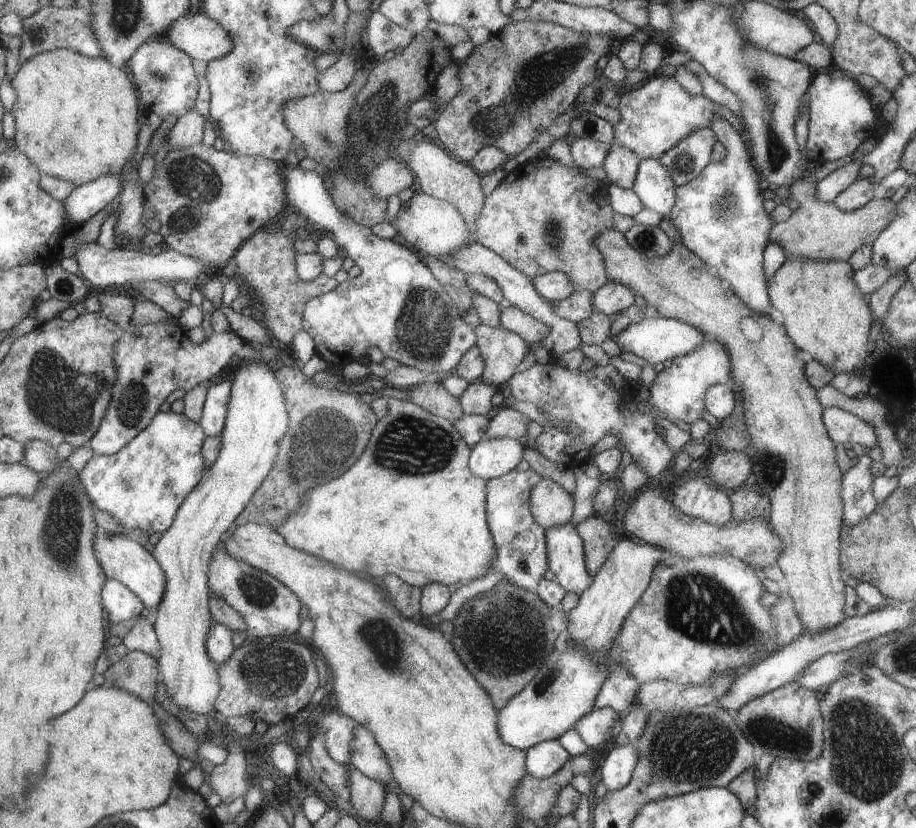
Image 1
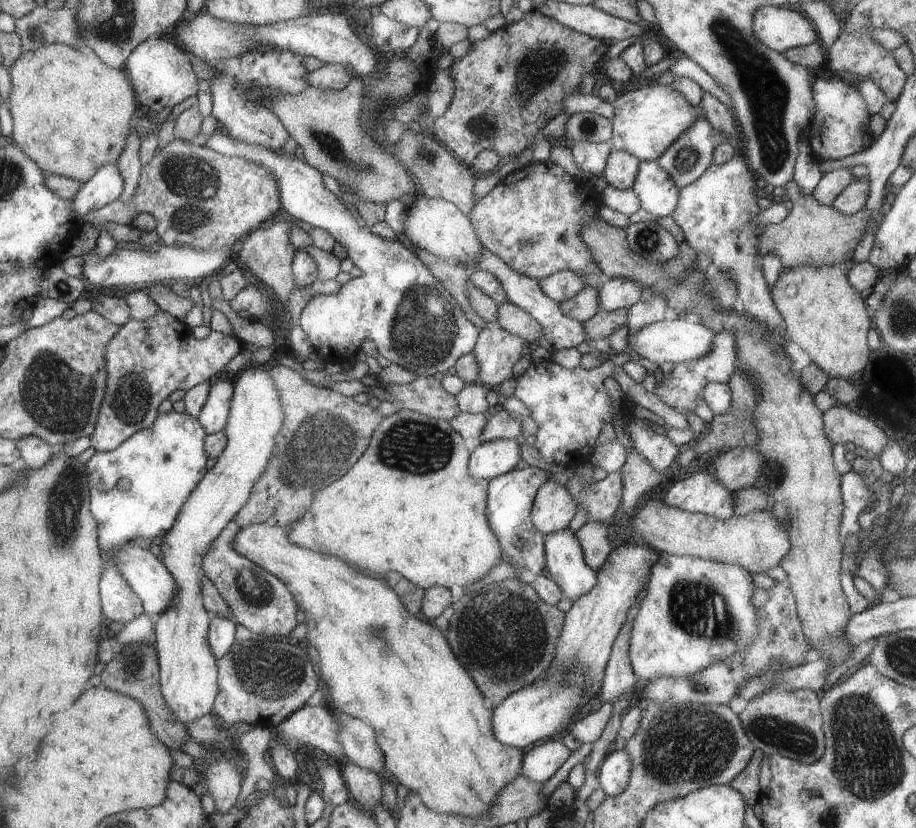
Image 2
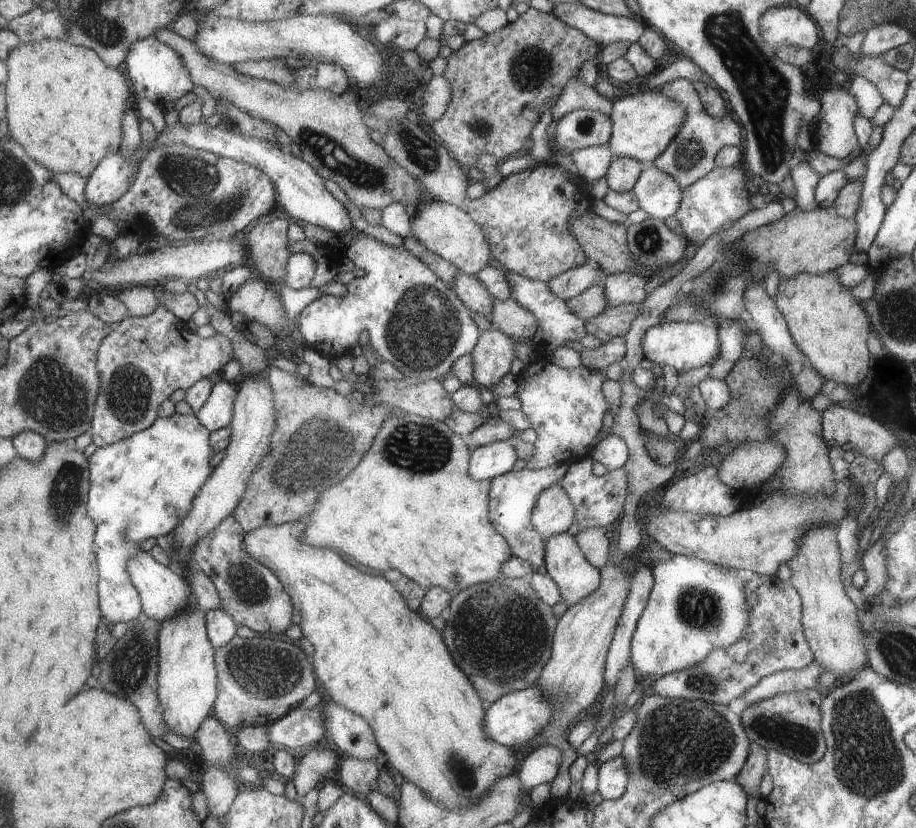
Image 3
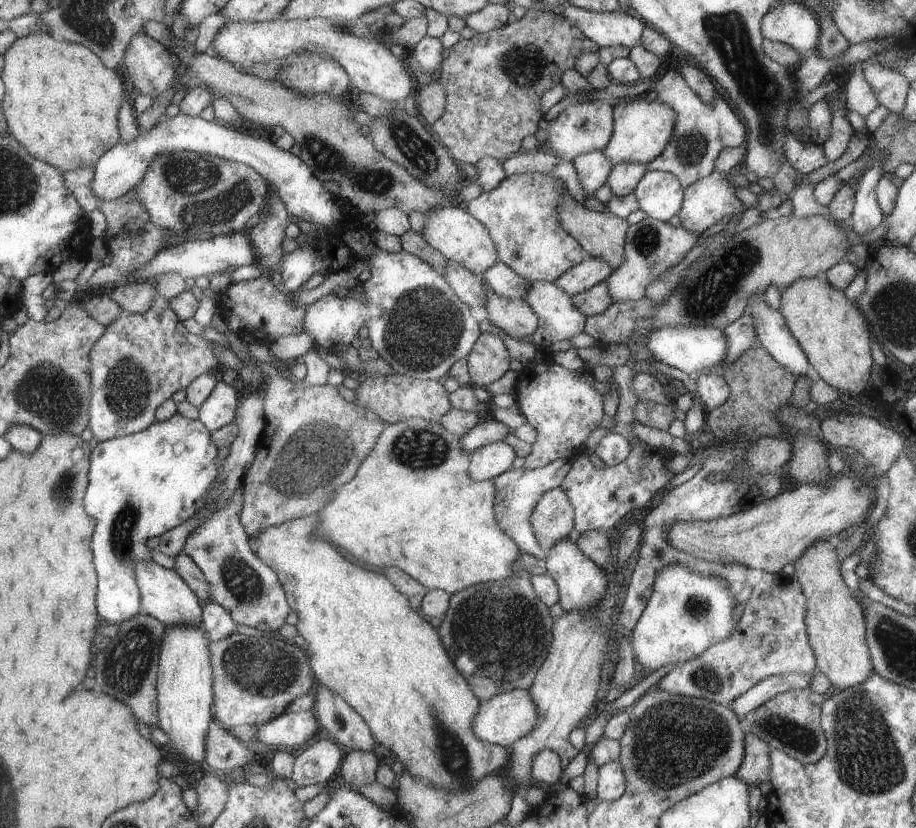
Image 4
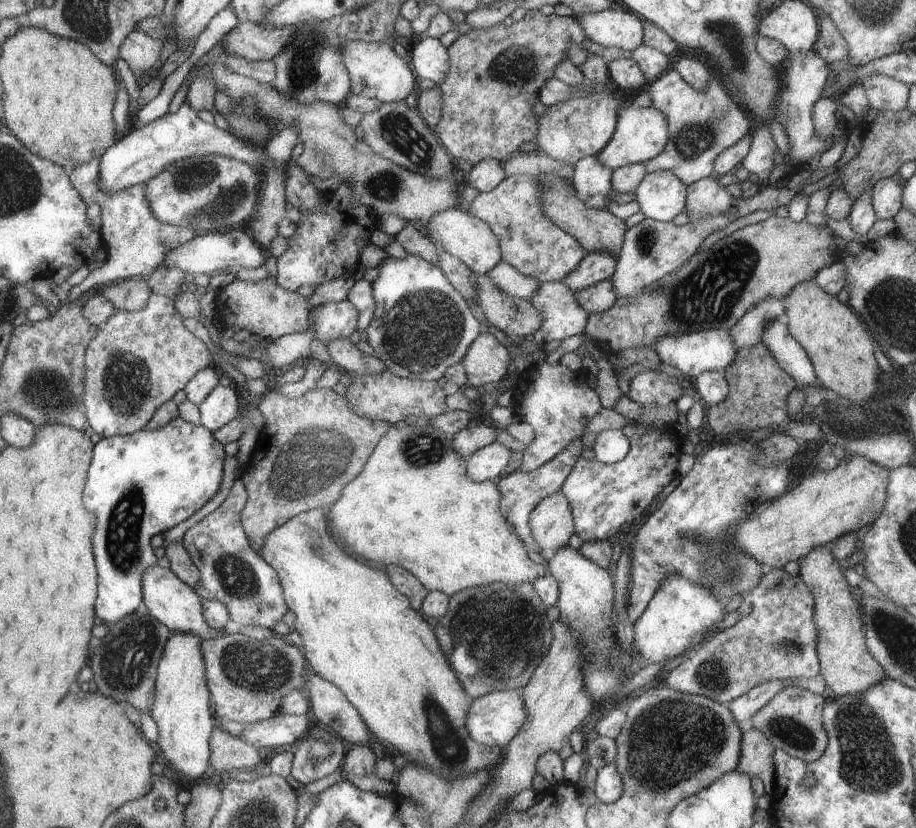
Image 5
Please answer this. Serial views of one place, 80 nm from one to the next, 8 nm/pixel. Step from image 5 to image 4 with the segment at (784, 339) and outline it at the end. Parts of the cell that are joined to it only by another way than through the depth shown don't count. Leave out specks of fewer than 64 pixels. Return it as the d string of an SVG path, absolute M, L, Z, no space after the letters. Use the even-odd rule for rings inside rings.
M753 296L749 300L748 311L754 318L757 338L763 347L778 364L790 370L797 378L811 376L812 366L808 354L801 348L782 314L770 308L761 296Z

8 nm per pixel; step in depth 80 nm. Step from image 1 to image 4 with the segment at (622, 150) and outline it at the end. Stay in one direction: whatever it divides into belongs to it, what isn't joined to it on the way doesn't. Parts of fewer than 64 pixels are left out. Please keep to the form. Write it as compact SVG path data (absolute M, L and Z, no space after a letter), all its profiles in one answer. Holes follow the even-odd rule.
M620 162L613 166L608 176L607 187L610 194L624 197L634 193L638 182L646 174L646 165L634 162Z

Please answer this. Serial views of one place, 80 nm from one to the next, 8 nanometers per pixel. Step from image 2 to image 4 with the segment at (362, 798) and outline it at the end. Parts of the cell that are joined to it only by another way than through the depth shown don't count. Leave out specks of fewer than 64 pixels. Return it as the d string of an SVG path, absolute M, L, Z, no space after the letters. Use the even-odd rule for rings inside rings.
M346 751L337 780L345 783L354 783L358 787L364 783L375 782L378 766L378 759L372 751Z

